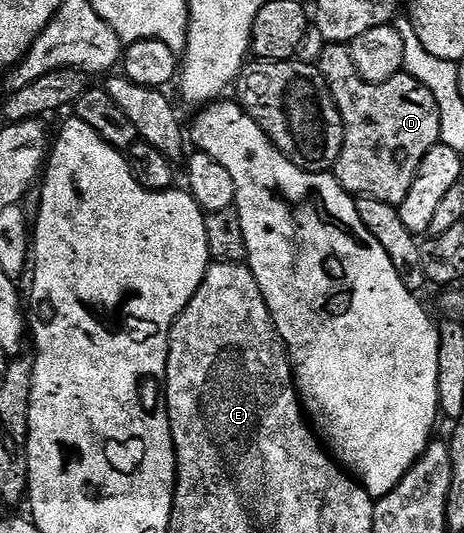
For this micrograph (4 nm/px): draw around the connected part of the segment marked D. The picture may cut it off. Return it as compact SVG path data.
M328 43L323 48L318 68L344 120L344 146L334 166L335 179L347 193L356 197L382 199L382 203L399 207L410 191L410 183L414 183L414 175L418 175L422 159L426 159L426 151L430 151L430 147L437 145L440 140L438 103L418 79L405 71L386 83L375 85L358 75L352 62L351 48L347 44Z

